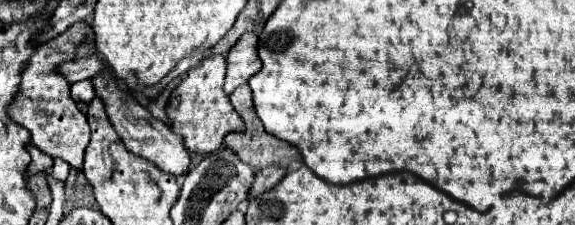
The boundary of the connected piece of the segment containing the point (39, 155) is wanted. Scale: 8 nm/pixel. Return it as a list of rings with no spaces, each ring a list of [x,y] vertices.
[[[31,143],[27,145],[27,151],[31,153],[31,165],[29,165],[29,173],[37,173],[37,171],[45,171],[49,173],[53,167],[53,157],[45,155],[43,151],[39,151],[37,147],[33,147]]]

